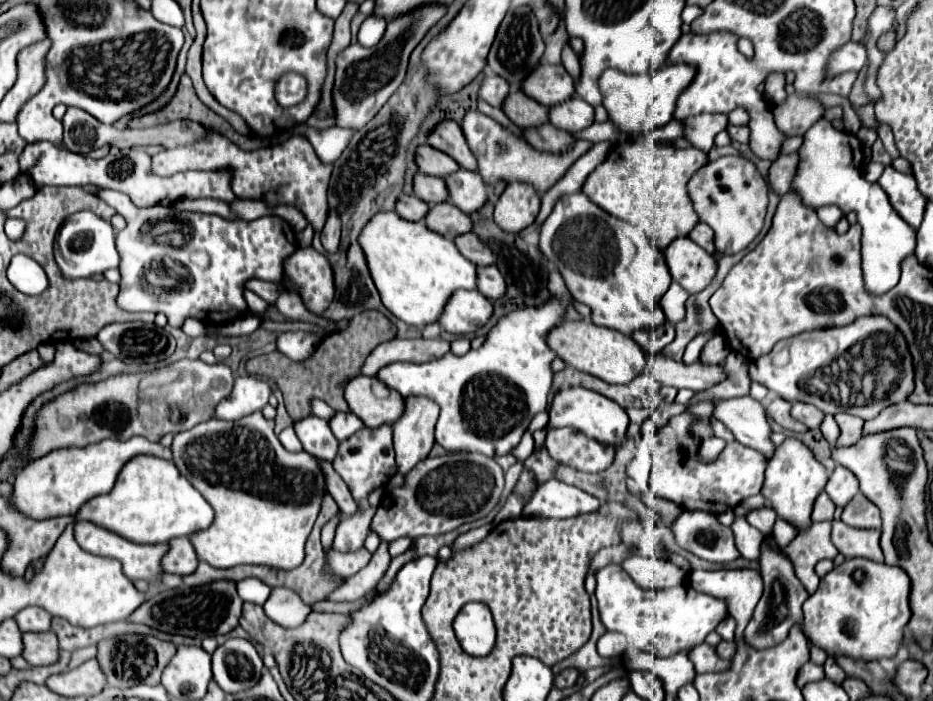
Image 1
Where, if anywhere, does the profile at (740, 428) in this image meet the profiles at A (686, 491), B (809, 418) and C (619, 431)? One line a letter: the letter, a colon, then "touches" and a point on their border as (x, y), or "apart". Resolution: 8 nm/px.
A: touches (751, 448)
B: apart
C: apart

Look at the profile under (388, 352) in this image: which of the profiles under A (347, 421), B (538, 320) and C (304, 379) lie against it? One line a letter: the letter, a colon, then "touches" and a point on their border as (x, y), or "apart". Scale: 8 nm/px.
A: apart
B: touches (412, 362)
C: touches (372, 351)

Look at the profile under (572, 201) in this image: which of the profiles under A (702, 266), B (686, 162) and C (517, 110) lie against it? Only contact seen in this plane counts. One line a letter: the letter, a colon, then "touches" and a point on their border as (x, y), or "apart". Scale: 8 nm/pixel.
A: touches (667, 266)
B: touches (623, 220)
C: apart

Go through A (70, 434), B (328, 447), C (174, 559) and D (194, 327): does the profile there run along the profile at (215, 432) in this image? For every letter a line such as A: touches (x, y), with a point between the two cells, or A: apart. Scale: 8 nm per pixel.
A: touches (194, 425)
B: touches (311, 454)
C: touches (195, 549)
D: apart

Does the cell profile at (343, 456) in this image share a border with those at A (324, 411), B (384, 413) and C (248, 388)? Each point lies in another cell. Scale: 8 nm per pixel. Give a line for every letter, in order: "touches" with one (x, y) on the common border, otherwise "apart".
A: apart
B: touches (378, 427)
C: apart

